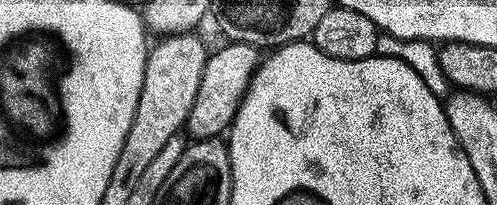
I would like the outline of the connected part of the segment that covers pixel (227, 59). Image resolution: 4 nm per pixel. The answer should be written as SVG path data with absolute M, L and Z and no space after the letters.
M227 42L224 45L224 48L219 48L216 52L214 49L205 62L205 74L201 74L201 86L197 86L197 98L193 101L193 110L189 110L189 118L185 125L188 137L197 140L222 137L235 120L247 88L260 66L260 49L254 48L251 44L234 42Z

